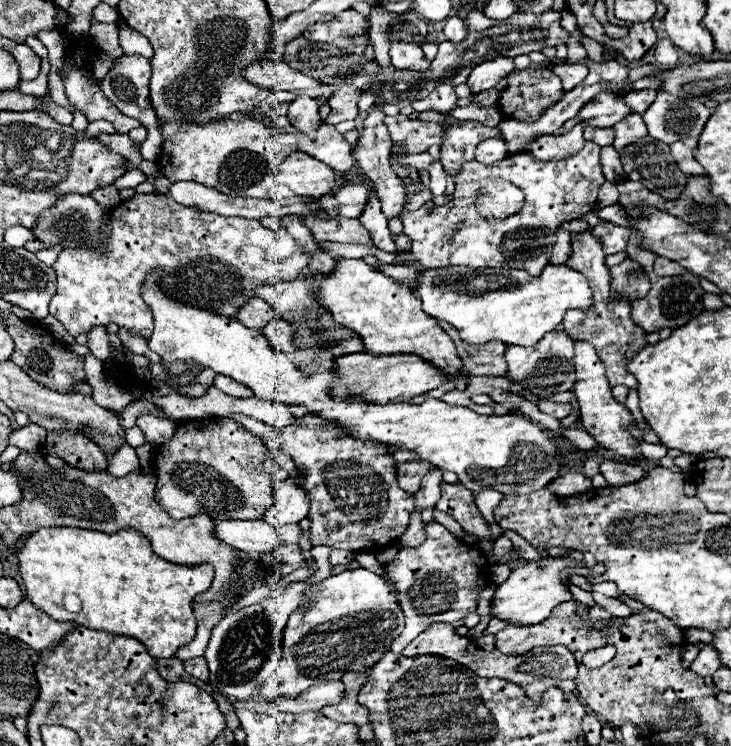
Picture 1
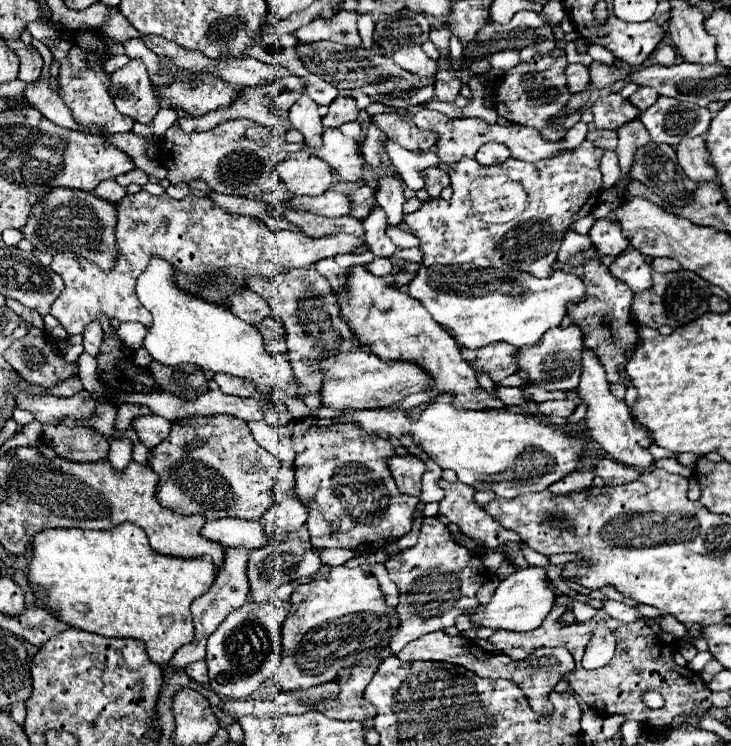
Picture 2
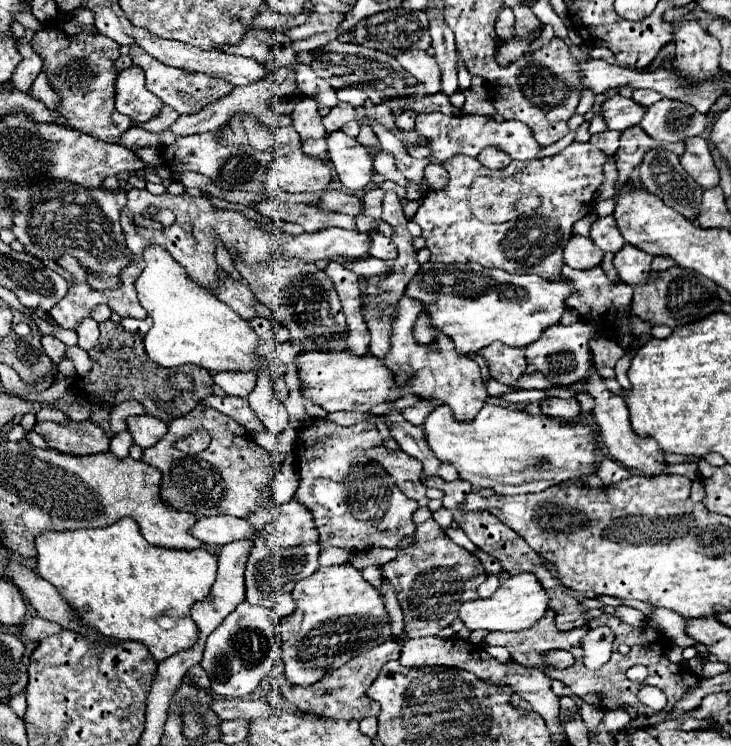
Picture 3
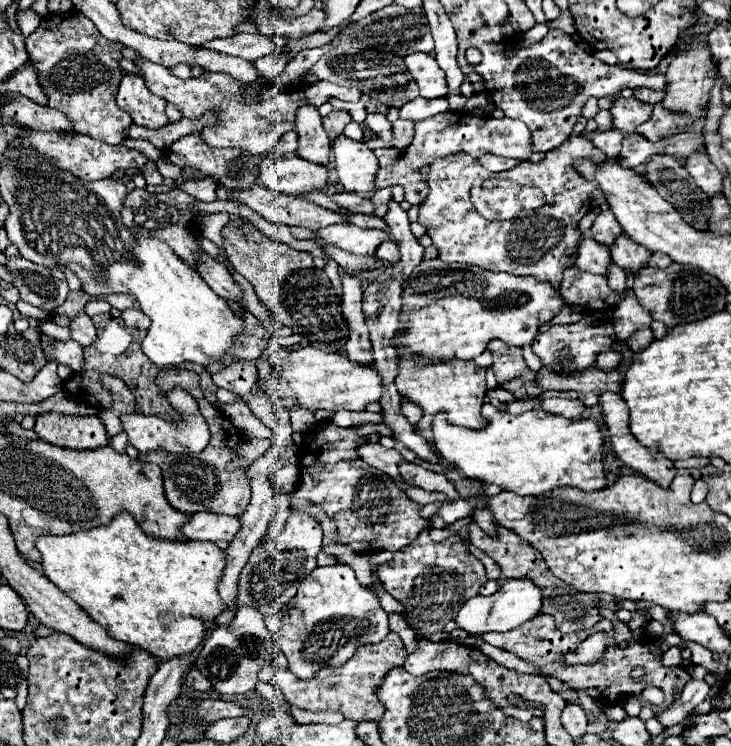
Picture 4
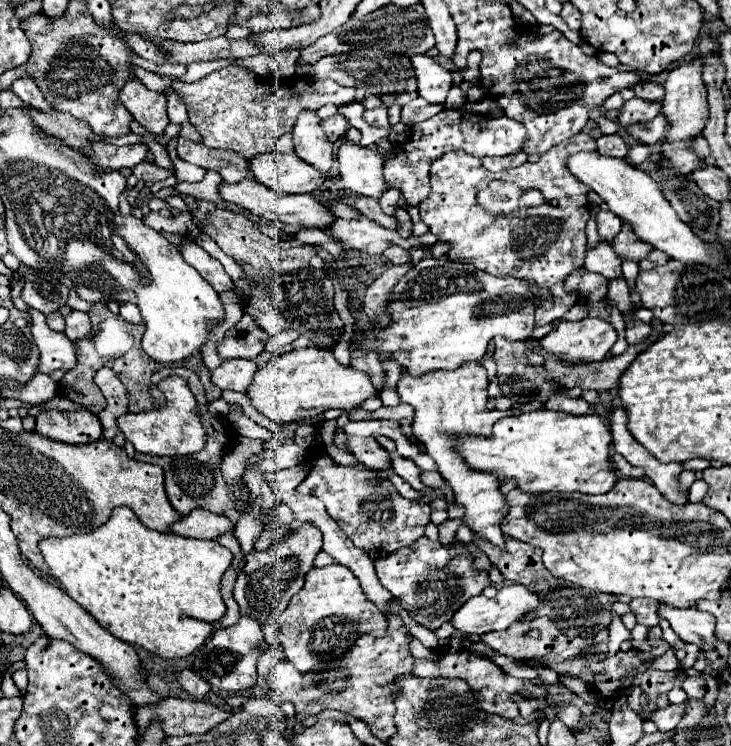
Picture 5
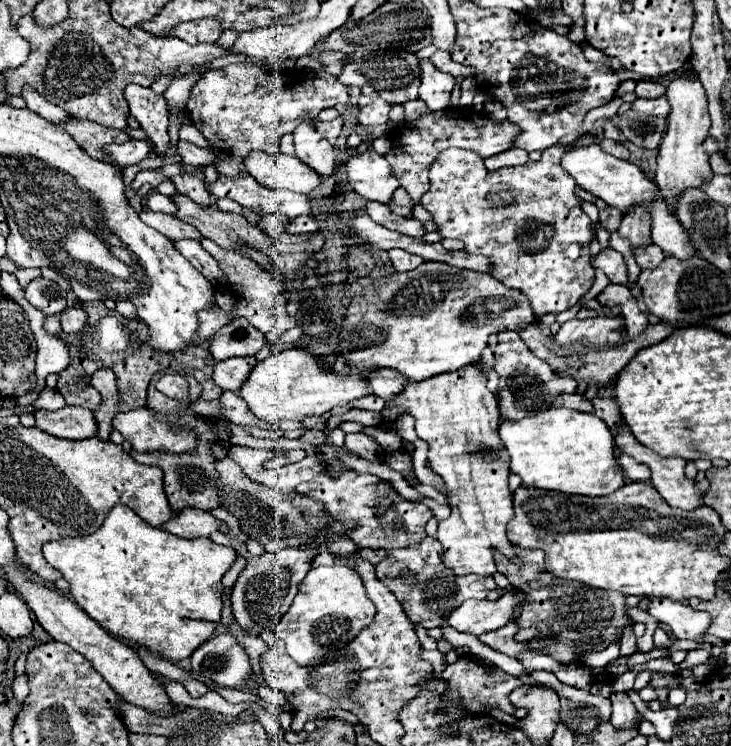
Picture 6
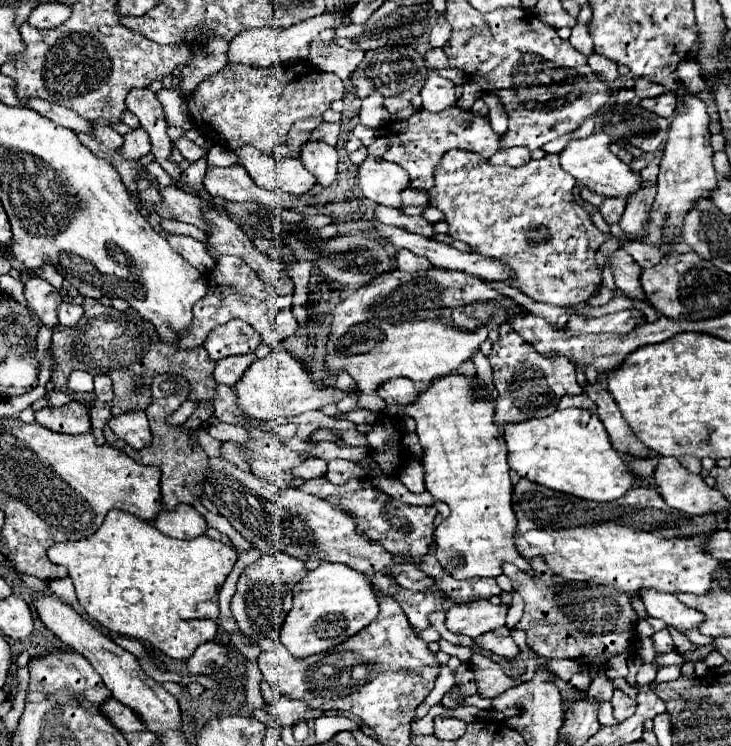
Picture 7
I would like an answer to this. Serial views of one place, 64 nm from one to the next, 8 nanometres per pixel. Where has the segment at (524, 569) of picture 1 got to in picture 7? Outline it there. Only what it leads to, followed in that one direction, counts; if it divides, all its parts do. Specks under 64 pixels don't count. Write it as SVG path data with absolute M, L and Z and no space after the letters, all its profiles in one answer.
M476 600L468 604L454 604L446 614L446 628L454 634L478 638L484 632L506 624L506 606L494 606L488 600Z

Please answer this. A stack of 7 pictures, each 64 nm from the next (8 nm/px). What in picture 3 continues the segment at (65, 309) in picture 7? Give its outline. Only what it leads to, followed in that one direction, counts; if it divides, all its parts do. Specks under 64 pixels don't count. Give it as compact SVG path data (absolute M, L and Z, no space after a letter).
M88 318L88 320L80 320L78 328L76 328L76 334L78 334L78 346L84 348L84 350L90 350L98 344L98 338L100 338L100 330L98 330L98 322L94 318Z

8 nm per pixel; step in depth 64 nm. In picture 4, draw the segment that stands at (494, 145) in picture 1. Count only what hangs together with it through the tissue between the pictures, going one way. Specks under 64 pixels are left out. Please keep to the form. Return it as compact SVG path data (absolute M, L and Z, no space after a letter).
M484 154L480 158L480 164L490 170L490 172L504 172L504 170L510 170L514 168L516 164L520 164L522 160L512 160L512 158L500 158L500 156L494 156L494 154Z

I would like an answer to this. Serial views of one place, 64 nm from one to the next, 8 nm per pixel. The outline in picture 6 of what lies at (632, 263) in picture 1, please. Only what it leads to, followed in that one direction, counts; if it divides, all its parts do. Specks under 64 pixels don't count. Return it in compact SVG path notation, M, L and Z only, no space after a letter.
M632 208L632 212L628 212L628 216L622 218L618 232L624 238L630 238L632 246L650 244L648 242L648 212L644 212L644 208Z

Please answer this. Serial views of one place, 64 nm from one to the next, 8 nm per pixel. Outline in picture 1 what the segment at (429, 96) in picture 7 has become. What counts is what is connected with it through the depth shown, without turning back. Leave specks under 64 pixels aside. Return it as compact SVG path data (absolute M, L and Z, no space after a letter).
M394 42L390 46L390 58L396 68L418 70L418 72L426 72L430 68L430 60L426 60L426 56L418 44Z

